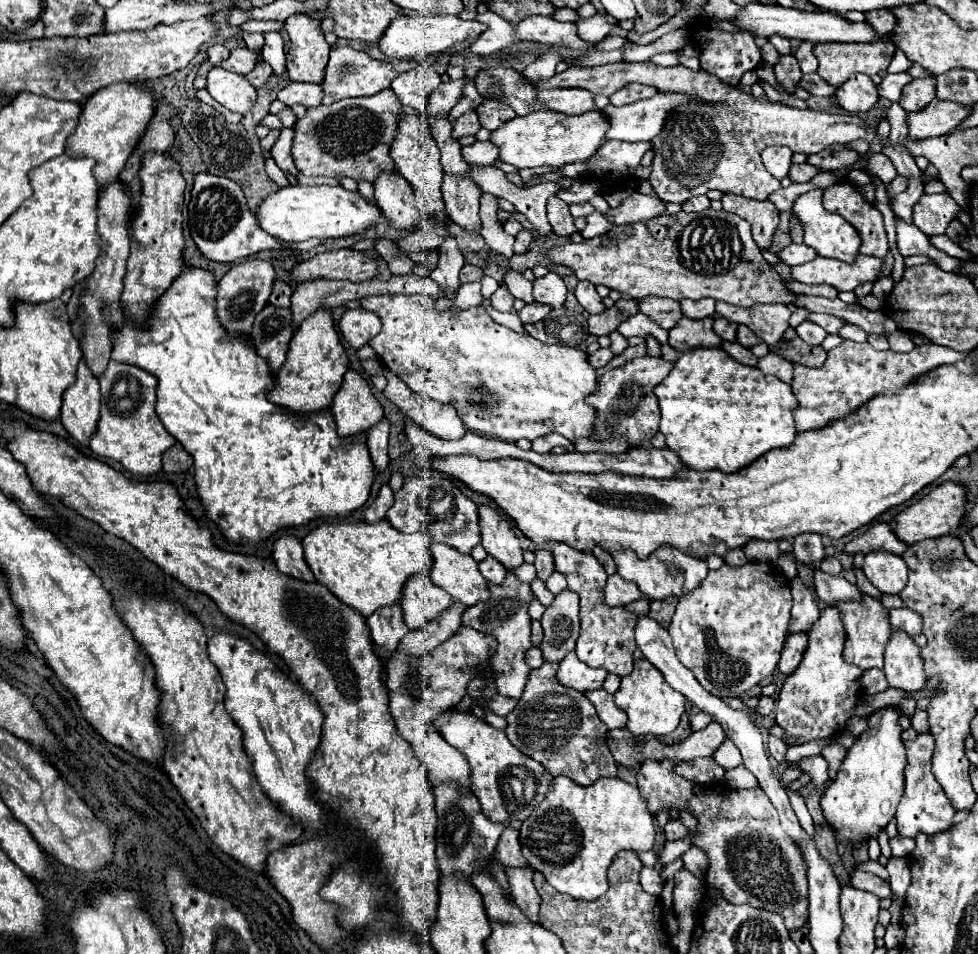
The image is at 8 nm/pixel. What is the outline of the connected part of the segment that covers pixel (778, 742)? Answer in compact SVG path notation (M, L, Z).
M770 735L768 737L768 751L770 751L770 755L778 761L778 763L784 763L784 755L786 755L786 743L782 743L782 739L778 739L778 737L774 737L774 735Z

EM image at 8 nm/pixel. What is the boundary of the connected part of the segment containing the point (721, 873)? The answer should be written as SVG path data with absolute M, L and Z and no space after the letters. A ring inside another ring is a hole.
M646 759L640 765L640 771L636 775L638 779L638 789L642 797L646 799L648 811L652 815L658 815L660 809L678 809L678 811L688 811L698 819L696 833L692 835L692 845L702 849L708 857L708 871L704 875L704 881L708 887L718 889L724 893L724 899L728 903L748 903L758 909L766 909L772 913L782 915L784 925L788 931L796 931L804 927L808 921L808 885L806 885L806 871L804 867L804 857L800 855L800 847L784 835L784 829L780 827L778 811L766 797L766 793L760 787L754 789L730 789L726 783L710 783L710 785L698 785L694 781L684 779L674 771L678 761L672 759Z

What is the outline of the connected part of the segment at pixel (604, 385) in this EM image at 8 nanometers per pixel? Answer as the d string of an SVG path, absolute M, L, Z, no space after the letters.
M638 357L626 361L622 367L604 373L598 379L598 389L588 395L590 407L596 409L594 433L590 439L594 441L610 441L626 437L630 447L640 447L644 439L652 439L660 425L660 409L658 399L654 395L654 387L672 371L672 363L662 357Z

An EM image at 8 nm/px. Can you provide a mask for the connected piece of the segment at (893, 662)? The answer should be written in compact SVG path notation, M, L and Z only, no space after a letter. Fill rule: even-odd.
M894 631L884 653L884 673L890 687L916 693L926 687L920 647L902 631Z

